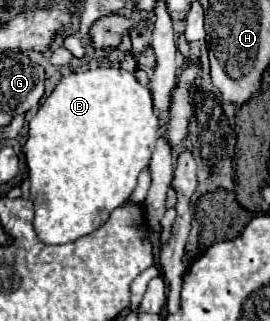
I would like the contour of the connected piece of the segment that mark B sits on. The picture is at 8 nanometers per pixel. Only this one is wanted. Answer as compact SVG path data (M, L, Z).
M109 66L109 68L95 68L95 70L87 70L87 72L69 74L67 78L63 78L59 82L59 86L53 90L53 94L39 108L39 112L31 118L29 138L27 138L25 148L23 148L25 158L27 158L27 168L31 168L31 180L29 182L31 182L31 200L33 200L33 206L35 206L35 222L33 224L35 224L35 232L37 232L39 240L45 242L45 244L67 244L67 242L73 242L73 240L77 240L85 234L91 234L99 226L103 226L109 220L109 214L129 200L129 196L133 194L133 190L137 186L139 172L149 166L153 146L157 142L157 130L159 130L159 118L153 114L151 92L149 92L149 88L141 86L131 72Z

